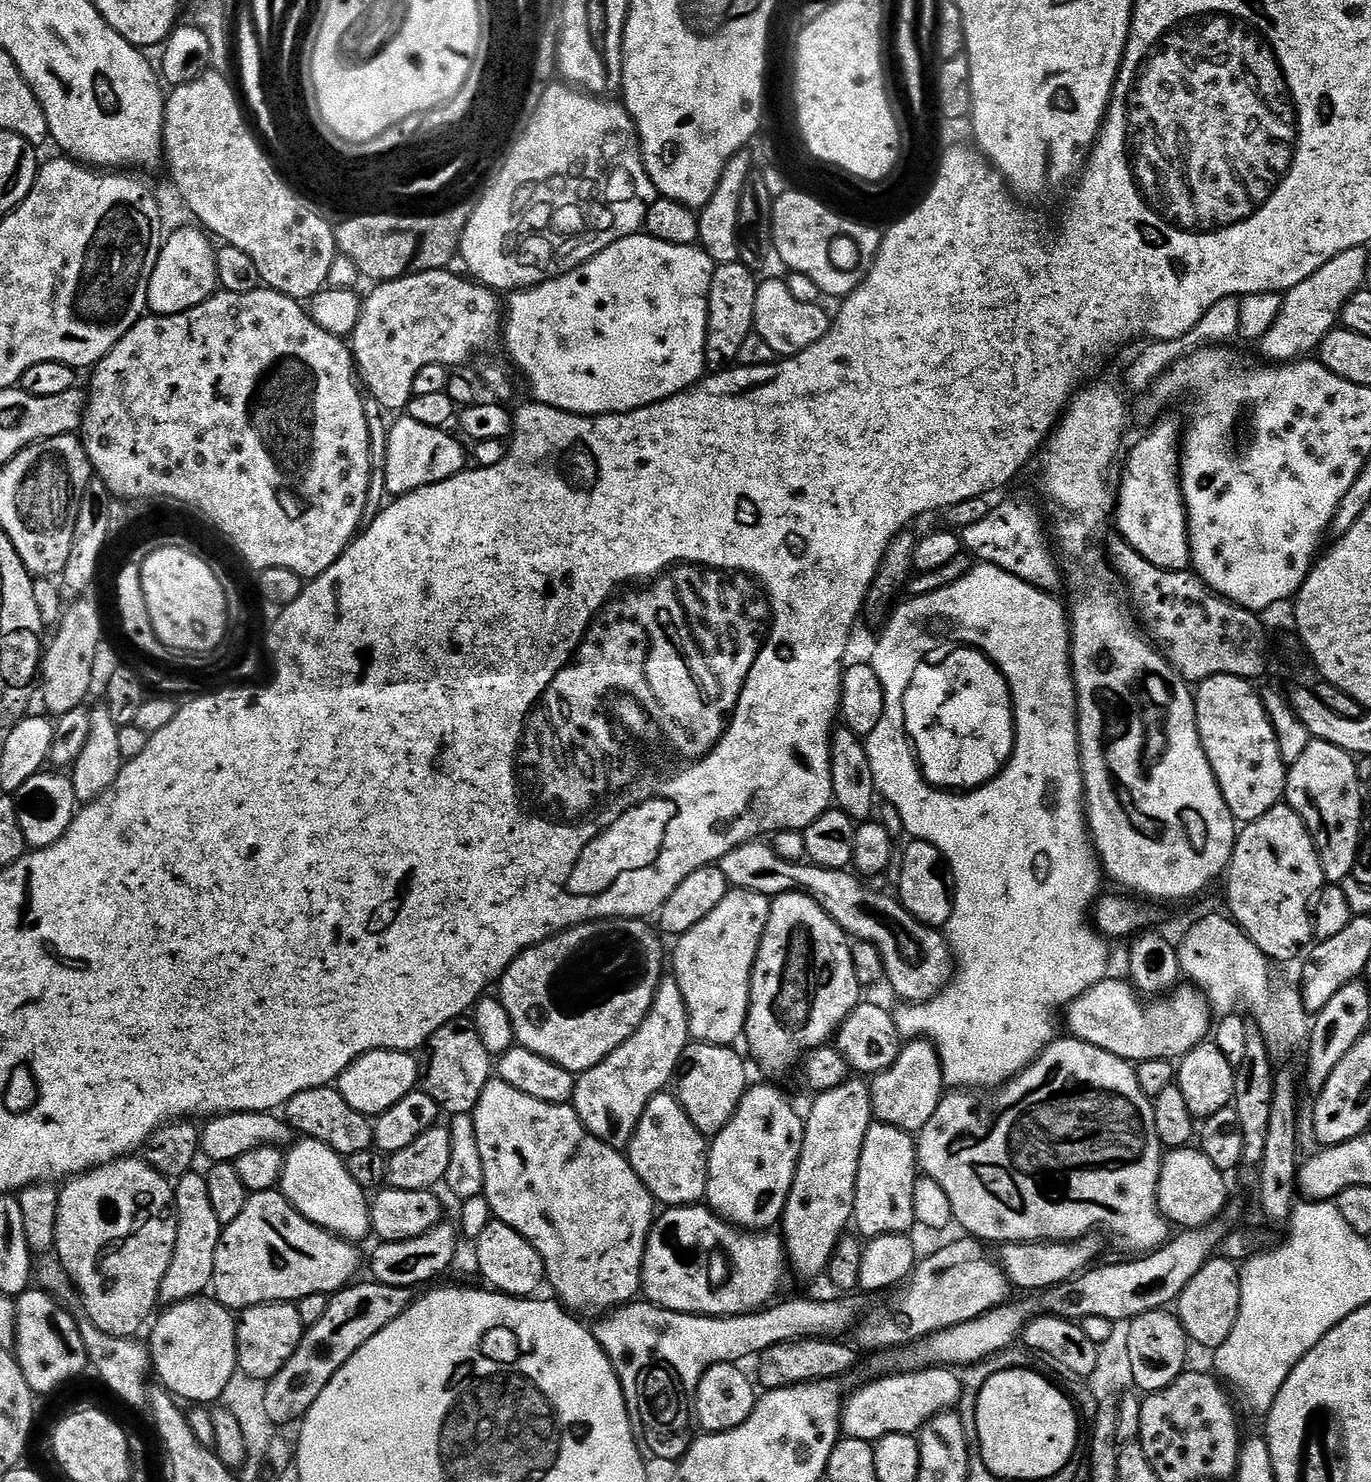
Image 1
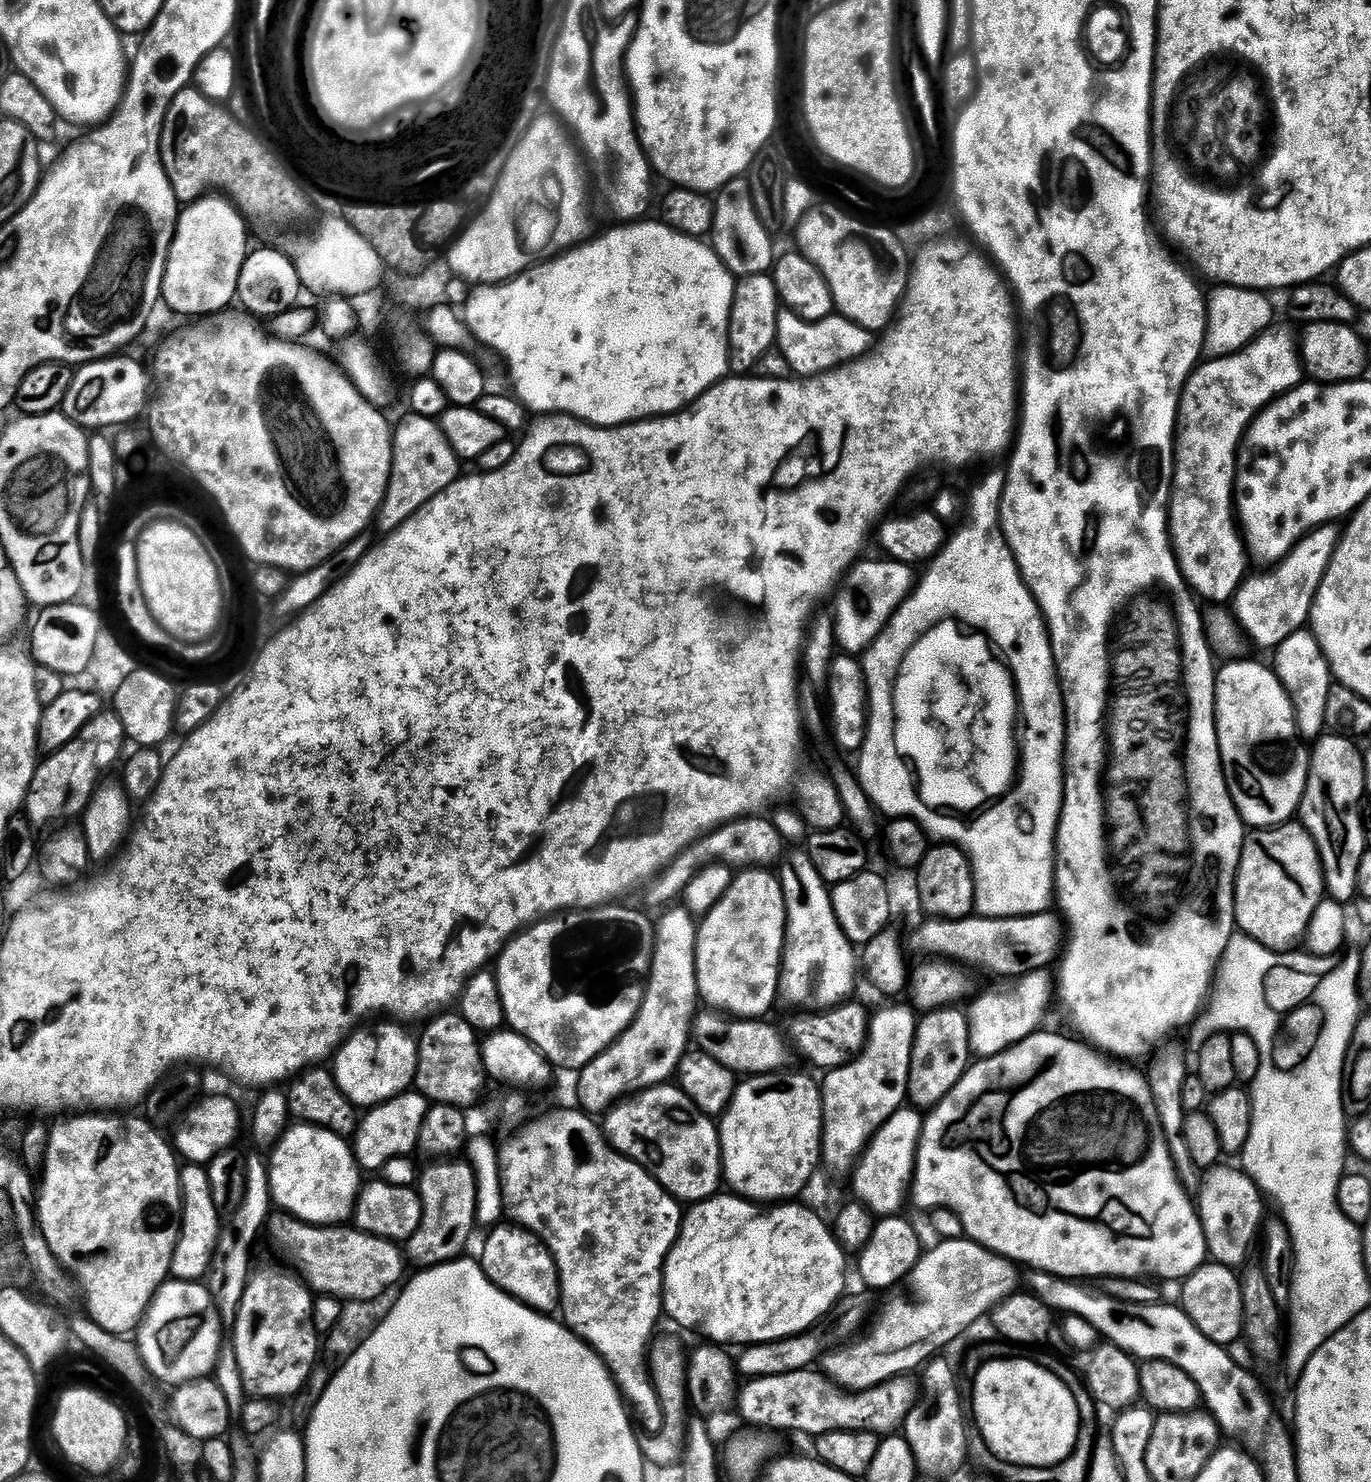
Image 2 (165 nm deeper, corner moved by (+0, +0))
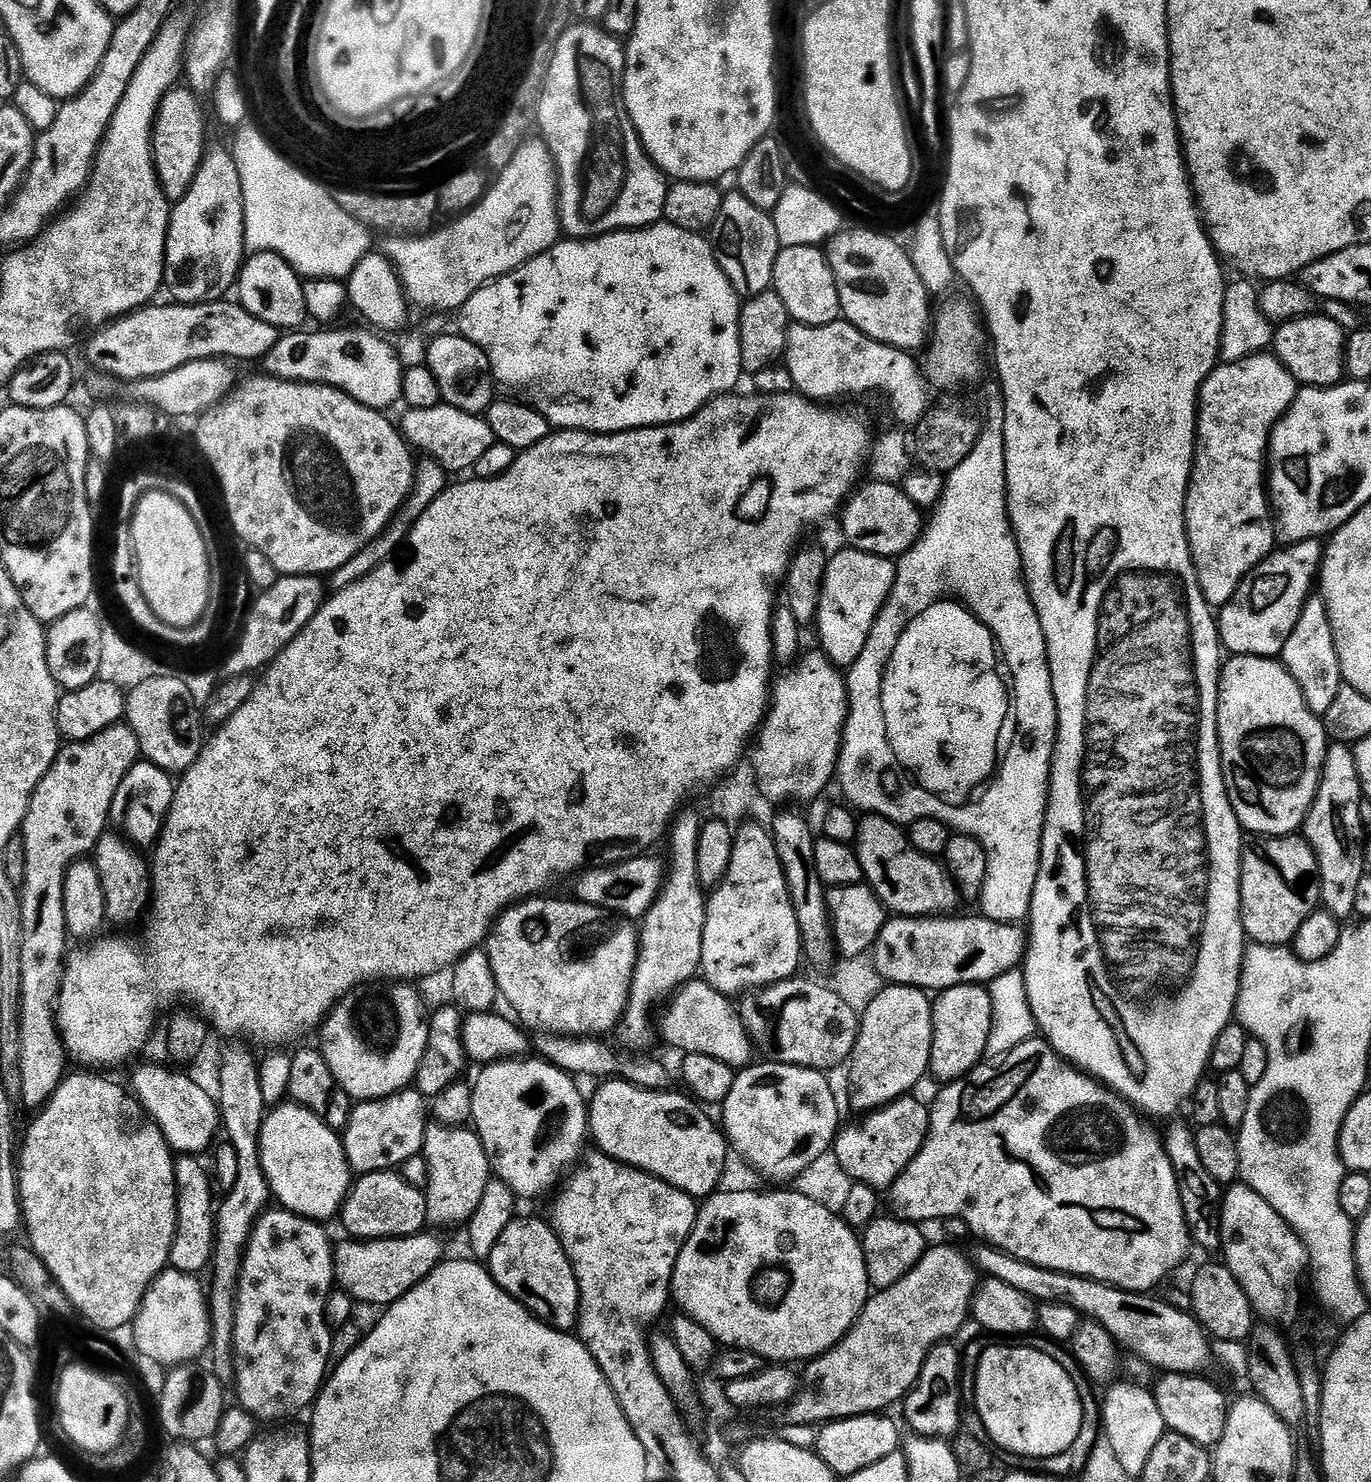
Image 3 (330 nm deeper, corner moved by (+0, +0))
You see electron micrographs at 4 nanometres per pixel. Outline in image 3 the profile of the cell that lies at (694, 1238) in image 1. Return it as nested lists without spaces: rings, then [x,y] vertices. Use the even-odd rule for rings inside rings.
[[[755,1190],[746,1193],[722,1193],[717,1191],[715,1194],[707,1197],[699,1205],[696,1214],[696,1225],[694,1230],[690,1234],[690,1238],[682,1246],[682,1250],[678,1254],[678,1262],[674,1266],[674,1274],[672,1275],[672,1294],[671,1299],[681,1307],[679,1308],[685,1315],[691,1317],[694,1322],[698,1322],[706,1330],[710,1330],[710,1334],[715,1338],[717,1345],[724,1348],[741,1348],[742,1350],[750,1350],[754,1354],[758,1354],[761,1361],[775,1362],[780,1366],[792,1366],[795,1365],[795,1360],[801,1360],[801,1362],[807,1362],[816,1359],[824,1352],[829,1352],[830,1349],[836,1347],[837,1344],[843,1340],[848,1331],[856,1325],[856,1319],[862,1314],[862,1310],[866,1306],[870,1295],[870,1285],[868,1282],[868,1275],[866,1274],[866,1262],[864,1261],[864,1246],[861,1237],[853,1230],[852,1227],[847,1224],[839,1215],[832,1213],[830,1210],[826,1210],[826,1207],[820,1206],[818,1202],[811,1201],[810,1198],[804,1197],[802,1194],[795,1190],[788,1190],[788,1192],[762,1192],[762,1190]]]

